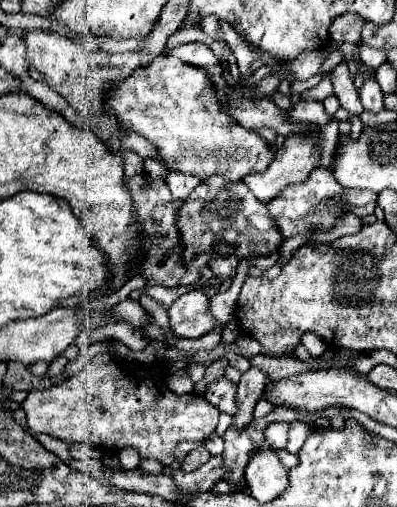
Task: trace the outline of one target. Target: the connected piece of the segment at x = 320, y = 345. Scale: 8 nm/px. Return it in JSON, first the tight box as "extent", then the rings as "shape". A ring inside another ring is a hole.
{"extent":[302,333,326,357],"shape":[[[304,333],[302,335],[302,345],[308,349],[308,353],[312,357],[320,357],[324,351],[326,351],[326,345],[320,337],[316,337],[314,333]]]}

